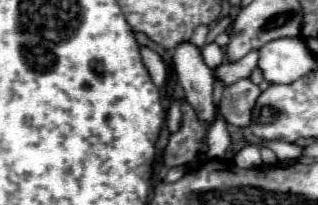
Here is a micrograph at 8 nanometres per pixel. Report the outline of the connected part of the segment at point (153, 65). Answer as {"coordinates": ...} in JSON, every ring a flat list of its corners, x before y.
{"coordinates":[[142,47,142,49,140,49,140,55,142,55,142,61,144,61,144,65,146,65,146,69,148,69,154,85,156,85,156,87,162,87,164,81,166,81,166,65,162,63,160,55,154,53,154,51,148,49,148,47]]}

